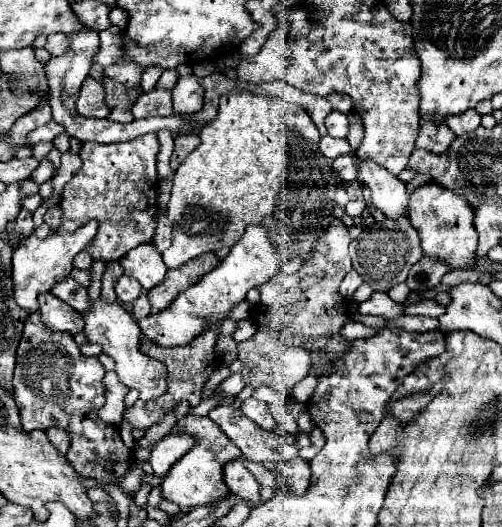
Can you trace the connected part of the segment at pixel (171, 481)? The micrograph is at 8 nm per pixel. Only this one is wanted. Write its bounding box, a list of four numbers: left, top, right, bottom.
[161,413,241,509]

